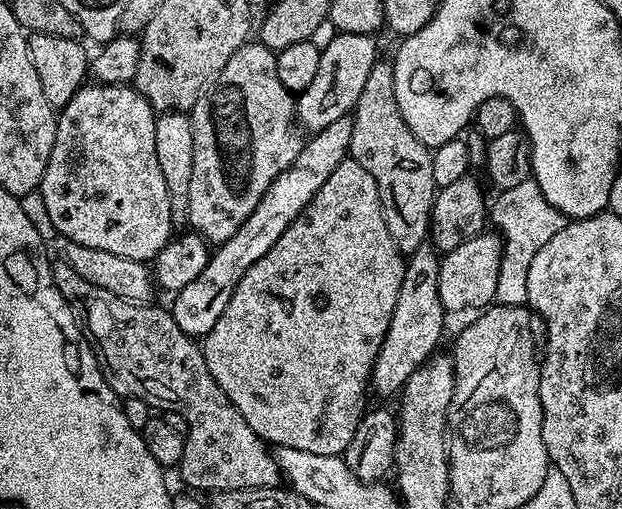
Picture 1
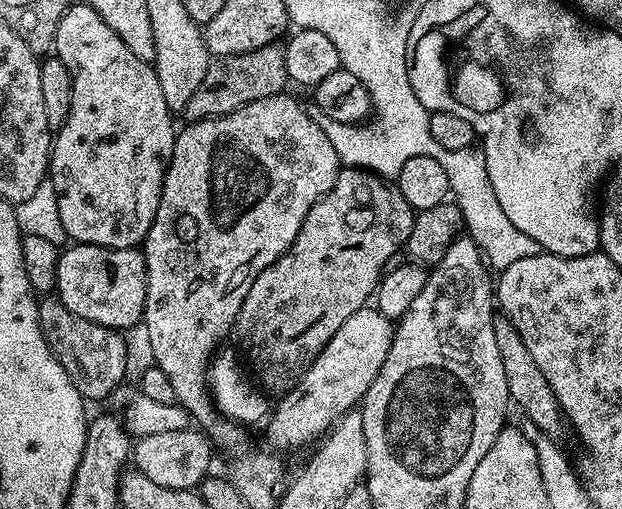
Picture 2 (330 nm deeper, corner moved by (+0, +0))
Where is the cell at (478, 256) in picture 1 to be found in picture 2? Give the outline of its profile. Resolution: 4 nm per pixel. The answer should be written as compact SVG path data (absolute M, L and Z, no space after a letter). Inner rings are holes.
M365 306L350 314L350 318L338 326L338 334L326 342L312 365L300 375L292 391L283 393L277 404L275 401L266 420L267 447L272 450L300 448L323 437L341 416L353 411L370 390L370 382L378 378L382 362L386 362L386 354L390 354L393 331L393 321L387 320L375 306Z

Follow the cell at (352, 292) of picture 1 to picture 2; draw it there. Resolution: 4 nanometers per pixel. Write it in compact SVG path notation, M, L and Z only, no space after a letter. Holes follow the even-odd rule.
M341 167L332 189L306 214L298 238L268 267L254 278L250 294L242 302L242 310L234 325L234 336L244 347L244 356L256 371L255 379L265 393L291 392L300 375L314 358L338 334L338 326L373 299L381 276L389 267L392 255L403 249L414 226L414 210L402 198L395 183L362 168Z

